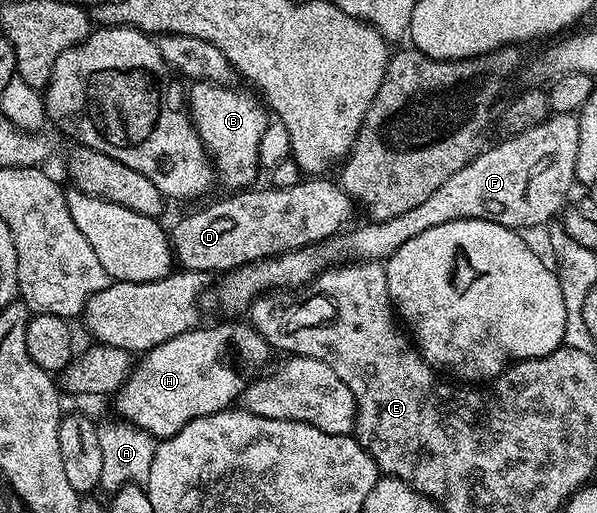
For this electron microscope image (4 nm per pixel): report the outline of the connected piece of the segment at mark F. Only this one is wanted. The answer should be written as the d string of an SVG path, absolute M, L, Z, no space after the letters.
M552 114L544 123L534 126L517 136L501 139L501 144L485 147L462 170L450 174L426 202L414 206L414 210L406 210L398 218L364 222L361 228L353 227L345 231L339 238L324 240L321 244L310 248L299 248L293 252L283 252L280 256L271 256L253 264L225 272L219 277L220 292L224 295L224 308L228 312L247 313L257 296L273 290L296 290L316 279L321 272L333 267L343 256L352 262L384 262L393 256L401 246L410 242L410 238L418 238L422 230L430 230L434 226L442 226L446 222L459 220L489 220L513 230L538 226L555 221L561 215L564 203L568 200L568 191L574 187L575 158L578 153L579 122L572 114Z

